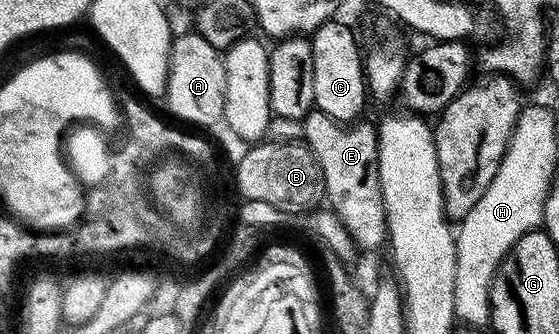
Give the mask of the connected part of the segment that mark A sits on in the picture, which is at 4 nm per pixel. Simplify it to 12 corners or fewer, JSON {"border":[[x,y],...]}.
{"border":[[196,30],[178,34],[163,102],[177,119],[225,118],[222,52]]}

